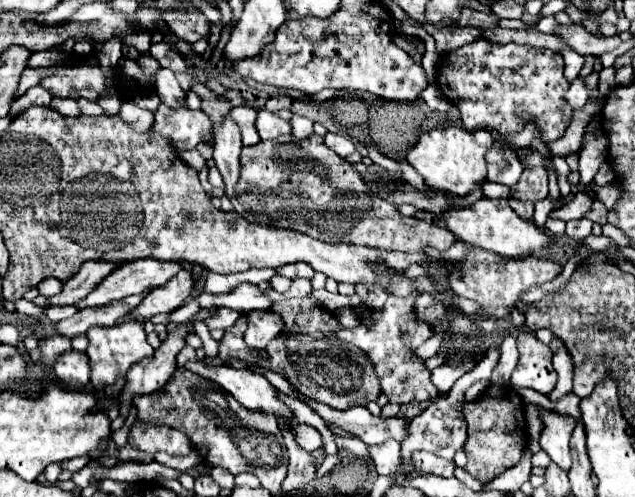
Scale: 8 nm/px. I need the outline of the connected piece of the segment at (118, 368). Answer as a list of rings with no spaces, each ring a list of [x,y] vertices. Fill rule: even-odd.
[[[129,320],[109,328],[93,326],[91,330],[87,330],[87,338],[89,338],[89,348],[85,352],[89,356],[89,366],[91,366],[91,384],[97,390],[103,390],[105,384],[115,384],[119,374],[125,374],[135,362],[139,362],[141,358],[153,352],[145,336],[143,322],[137,320]]]

